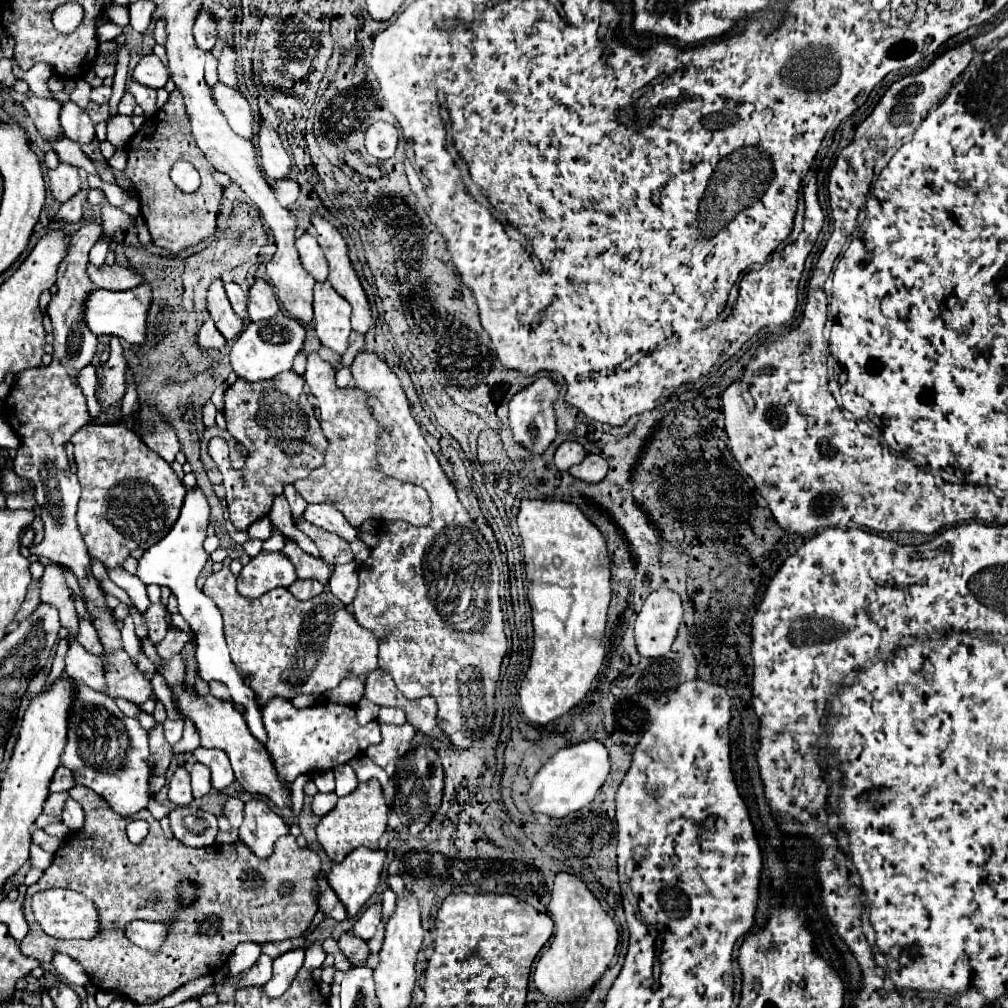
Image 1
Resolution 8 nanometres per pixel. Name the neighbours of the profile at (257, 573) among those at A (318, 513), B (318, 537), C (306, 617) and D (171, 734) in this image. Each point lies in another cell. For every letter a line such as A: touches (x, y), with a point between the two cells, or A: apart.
A: apart
B: apart
C: touches (255, 597)
D: apart

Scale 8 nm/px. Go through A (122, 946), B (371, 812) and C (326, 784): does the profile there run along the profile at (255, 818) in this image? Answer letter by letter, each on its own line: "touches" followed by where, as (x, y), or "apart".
A: touches (256, 854)
B: apart
C: apart

